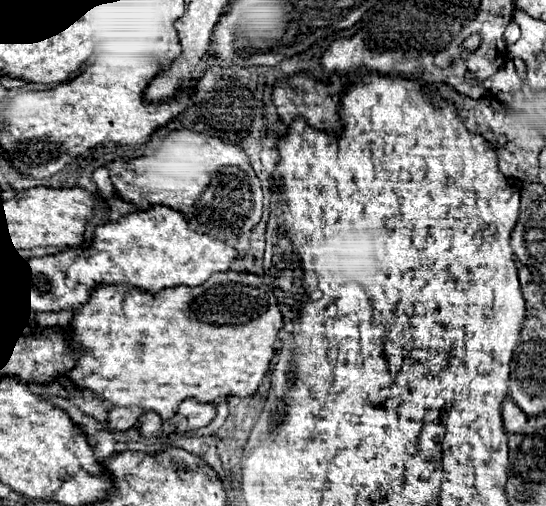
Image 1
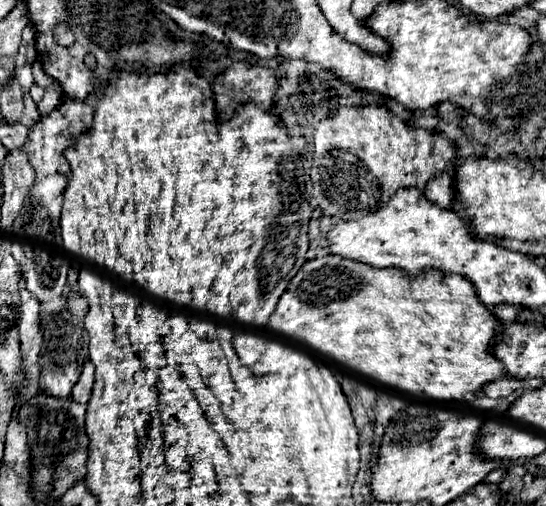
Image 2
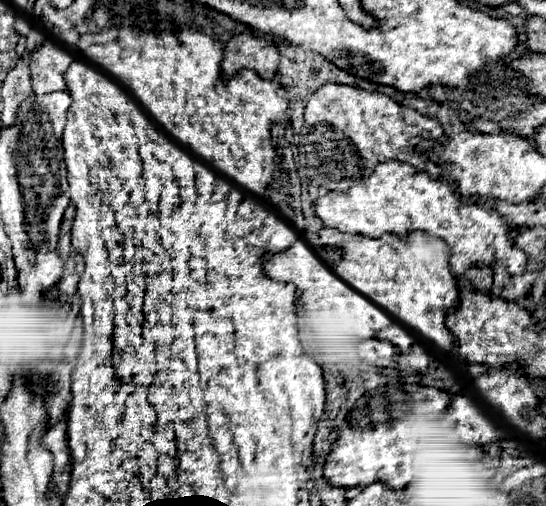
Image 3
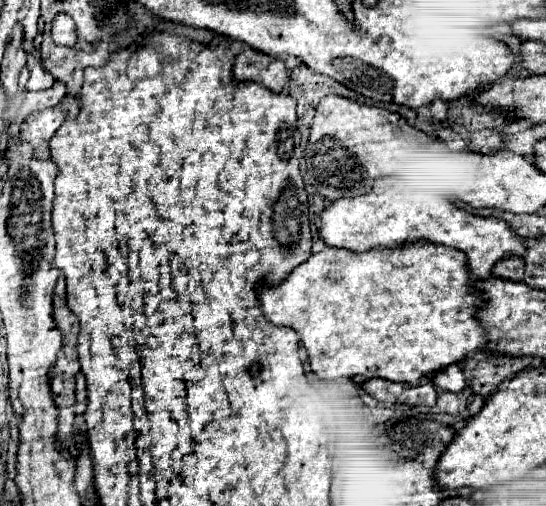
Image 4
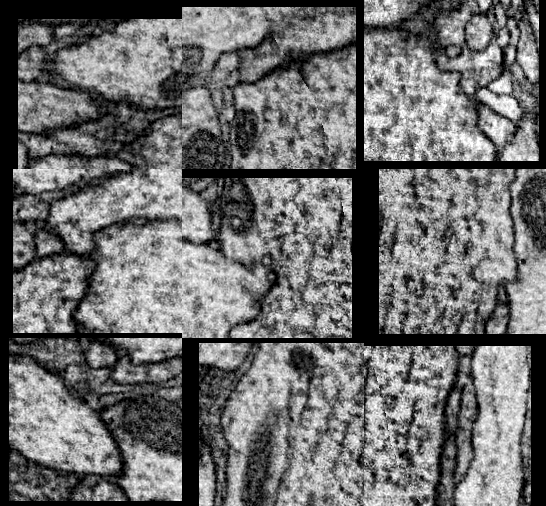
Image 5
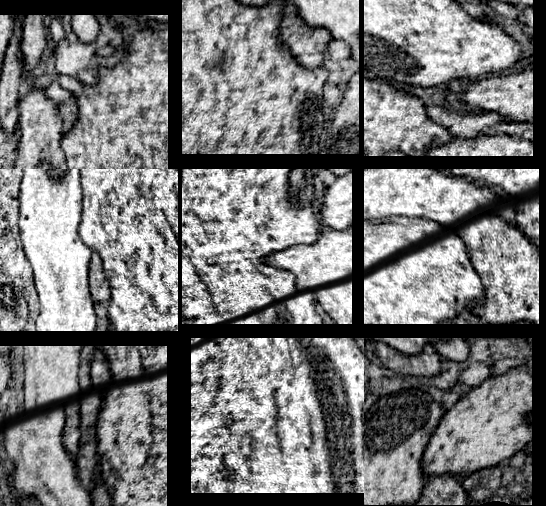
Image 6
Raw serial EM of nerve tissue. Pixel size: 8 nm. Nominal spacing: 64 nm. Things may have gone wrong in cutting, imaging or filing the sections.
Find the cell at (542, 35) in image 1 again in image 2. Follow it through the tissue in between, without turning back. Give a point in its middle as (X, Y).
(5, 38)

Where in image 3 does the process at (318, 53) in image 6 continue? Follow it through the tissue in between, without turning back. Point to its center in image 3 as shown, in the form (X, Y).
(247, 51)

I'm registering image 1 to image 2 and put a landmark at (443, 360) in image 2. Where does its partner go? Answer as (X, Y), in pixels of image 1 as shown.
(135, 363)

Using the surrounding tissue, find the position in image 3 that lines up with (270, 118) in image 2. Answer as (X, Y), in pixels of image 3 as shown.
(266, 91)

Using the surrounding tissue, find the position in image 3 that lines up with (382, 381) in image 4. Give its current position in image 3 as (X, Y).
(373, 343)

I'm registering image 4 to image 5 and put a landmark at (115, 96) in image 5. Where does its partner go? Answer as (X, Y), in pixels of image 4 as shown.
(442, 91)

